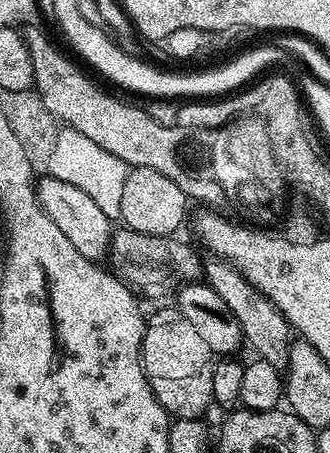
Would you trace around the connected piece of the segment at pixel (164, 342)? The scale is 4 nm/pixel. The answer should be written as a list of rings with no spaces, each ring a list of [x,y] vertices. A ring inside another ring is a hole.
[[[175,307],[160,309],[147,318],[142,339],[140,362],[144,365],[144,374],[162,407],[175,420],[200,419],[205,415],[208,405],[213,404],[214,391],[214,354],[206,347],[202,335],[198,335],[180,310]]]

